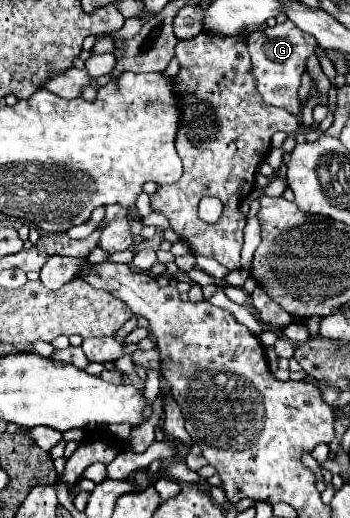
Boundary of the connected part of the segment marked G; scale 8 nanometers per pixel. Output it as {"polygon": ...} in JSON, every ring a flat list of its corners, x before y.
{"polygon":[[285,20,283,24,277,24,273,28,265,28,259,32,249,32,247,36,247,48,251,54,253,64,253,78,257,82,257,90,263,96,263,100,271,106,285,108,291,114,301,112,301,100,299,100,299,84,301,76,305,72,307,58,315,52,317,40,311,34,301,32,293,22]]}

